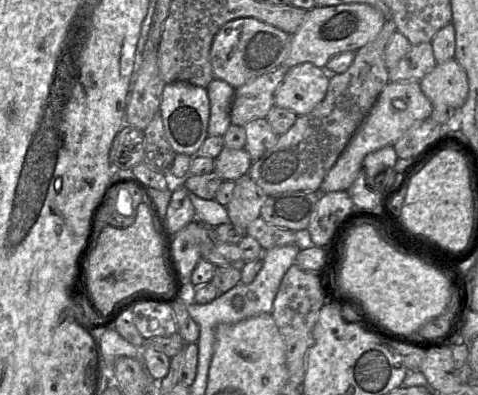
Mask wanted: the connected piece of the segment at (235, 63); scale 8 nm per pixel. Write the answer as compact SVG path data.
M238 18L224 24L215 35L210 61L214 77L238 88L250 80L283 65L291 35L255 18Z

